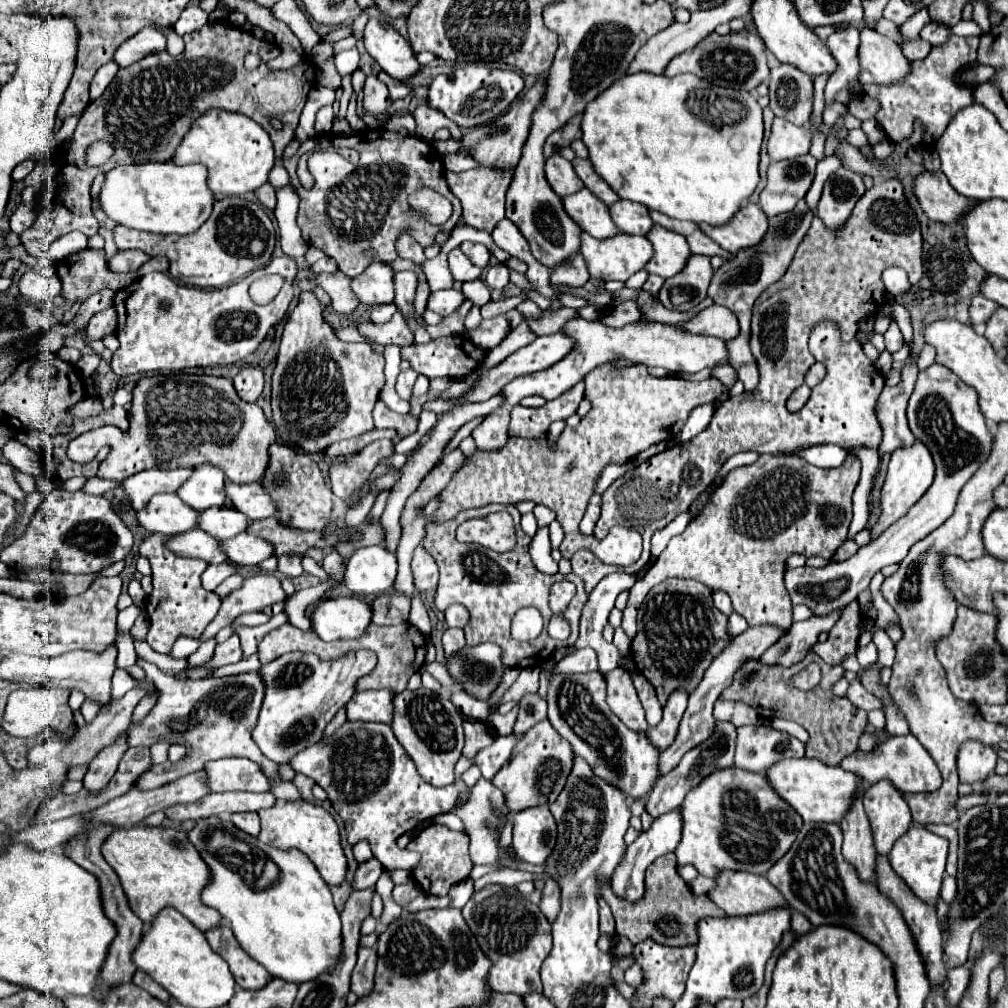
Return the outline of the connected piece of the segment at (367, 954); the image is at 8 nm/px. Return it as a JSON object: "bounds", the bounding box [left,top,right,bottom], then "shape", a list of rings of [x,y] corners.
{"bounds":[350,946,376,998],"shape":[[[360,946],[358,948],[358,962],[352,970],[352,982],[350,982],[350,990],[362,998],[368,996],[374,988],[374,972],[376,972],[376,950],[374,948],[366,948]]]}

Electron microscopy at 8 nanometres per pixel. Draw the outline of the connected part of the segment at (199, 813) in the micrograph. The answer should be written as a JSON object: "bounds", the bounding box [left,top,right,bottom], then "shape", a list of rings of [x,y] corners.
{"bounds":[166,792,276,820],"shape":[[[212,792],[200,802],[170,806],[166,812],[172,820],[200,820],[218,814],[236,814],[236,812],[258,812],[262,808],[274,806],[276,796],[270,792]]]}

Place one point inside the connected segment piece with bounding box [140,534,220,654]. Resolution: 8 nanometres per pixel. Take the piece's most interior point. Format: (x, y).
(179, 606)

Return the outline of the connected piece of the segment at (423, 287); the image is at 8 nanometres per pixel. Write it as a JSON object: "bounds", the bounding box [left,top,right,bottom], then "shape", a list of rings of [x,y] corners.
{"bounds":[416,282,430,314],"shape":[[[420,282],[420,284],[418,284],[418,292],[416,292],[416,312],[418,312],[418,314],[422,314],[422,312],[424,312],[428,296],[430,296],[428,284],[426,284],[426,282]]]}

